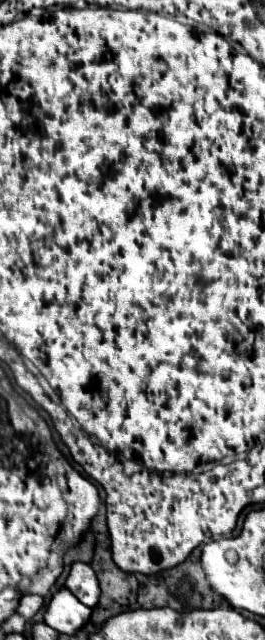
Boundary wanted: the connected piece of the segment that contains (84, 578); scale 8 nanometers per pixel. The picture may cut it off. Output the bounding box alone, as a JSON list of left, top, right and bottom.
[65,563,101,609]

